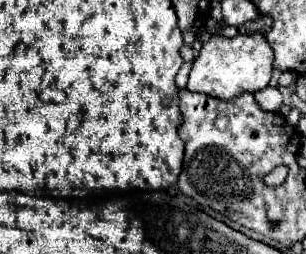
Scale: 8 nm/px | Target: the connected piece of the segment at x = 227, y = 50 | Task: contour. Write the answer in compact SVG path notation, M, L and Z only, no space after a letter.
M261 32L239 34L235 38L211 36L193 62L187 90L201 92L219 100L231 100L243 92L267 88L273 72L273 50Z

